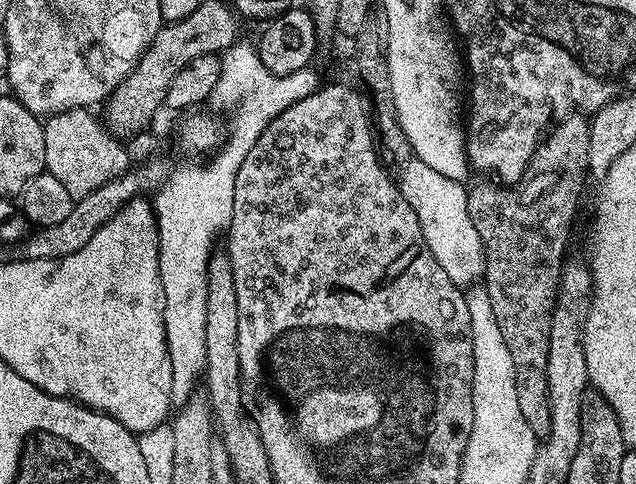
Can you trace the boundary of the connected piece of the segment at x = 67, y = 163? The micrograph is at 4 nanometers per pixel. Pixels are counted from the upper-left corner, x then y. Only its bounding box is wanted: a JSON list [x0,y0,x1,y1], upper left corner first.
[44,108,131,198]

